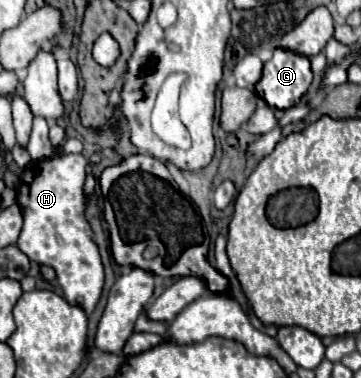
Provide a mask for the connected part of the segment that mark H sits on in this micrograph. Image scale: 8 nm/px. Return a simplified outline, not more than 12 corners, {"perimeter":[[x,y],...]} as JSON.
{"perimeter":[[82,155],[32,161],[16,245],[90,315],[104,269]]}

